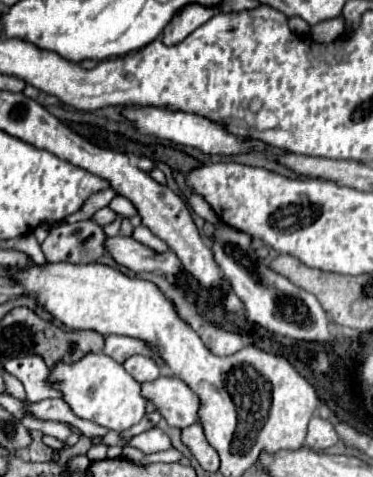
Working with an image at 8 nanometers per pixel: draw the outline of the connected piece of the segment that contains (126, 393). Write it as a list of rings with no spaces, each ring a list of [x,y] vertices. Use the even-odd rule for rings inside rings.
[[[90,353],[74,365],[56,363],[50,371],[50,381],[56,389],[64,393],[64,401],[72,407],[72,411],[90,419],[96,425],[104,425],[114,431],[126,431],[136,425],[146,413],[146,399],[142,397],[142,385],[126,373],[124,365],[116,363],[112,357],[104,353]]]

